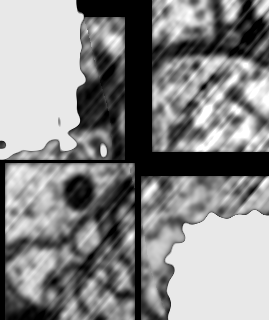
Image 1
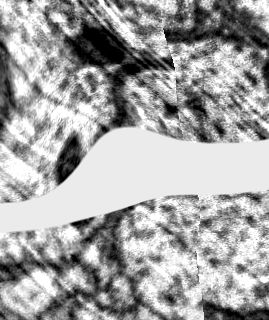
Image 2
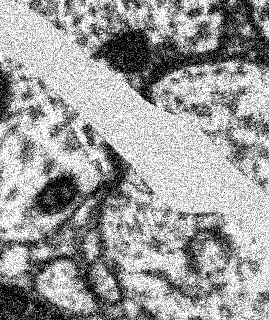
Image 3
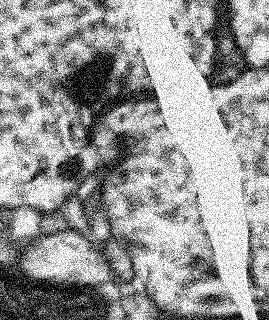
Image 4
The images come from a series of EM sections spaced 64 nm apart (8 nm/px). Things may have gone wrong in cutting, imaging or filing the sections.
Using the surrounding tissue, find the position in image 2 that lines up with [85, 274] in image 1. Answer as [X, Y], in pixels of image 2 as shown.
[87, 302]

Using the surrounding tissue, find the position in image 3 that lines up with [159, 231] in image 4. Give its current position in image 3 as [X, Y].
[150, 257]

